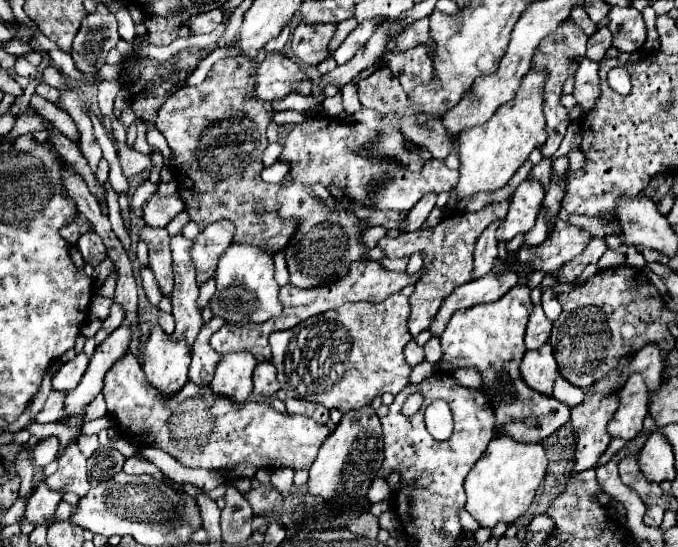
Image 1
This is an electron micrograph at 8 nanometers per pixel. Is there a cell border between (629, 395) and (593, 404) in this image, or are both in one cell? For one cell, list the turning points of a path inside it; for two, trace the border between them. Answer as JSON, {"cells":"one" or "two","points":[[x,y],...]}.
{"cells":"two","points":[[613,438],[608,433],[608,423],[618,410],[618,405],[620,404],[619,391]]}

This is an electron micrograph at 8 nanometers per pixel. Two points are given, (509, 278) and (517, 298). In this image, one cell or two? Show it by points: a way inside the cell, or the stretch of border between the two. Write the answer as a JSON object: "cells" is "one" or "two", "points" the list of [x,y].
{"cells":"two","points":[[463,310],[475,307],[476,305],[498,301],[498,299],[501,299],[509,290],[512,290],[512,287],[517,286],[520,282]]}

